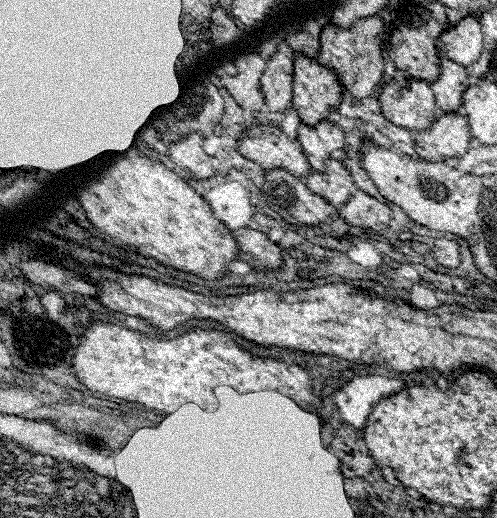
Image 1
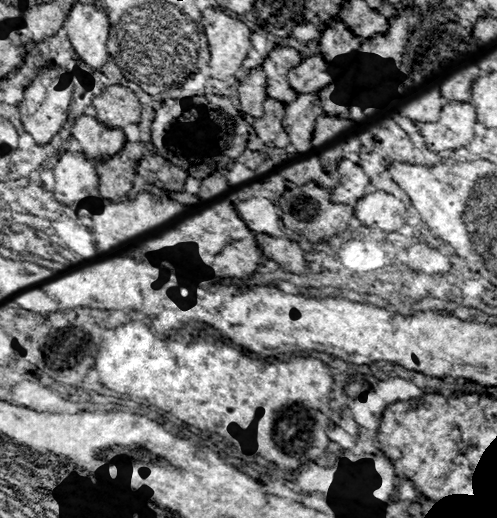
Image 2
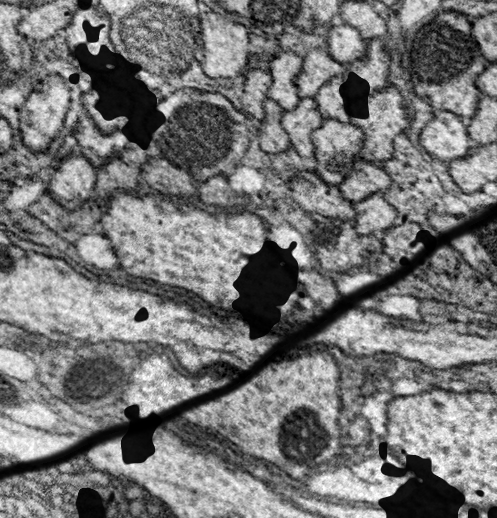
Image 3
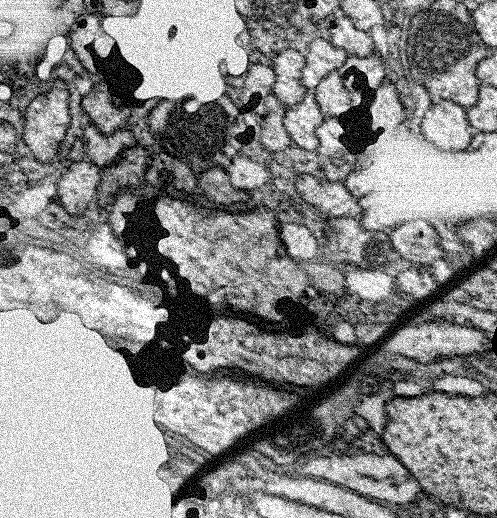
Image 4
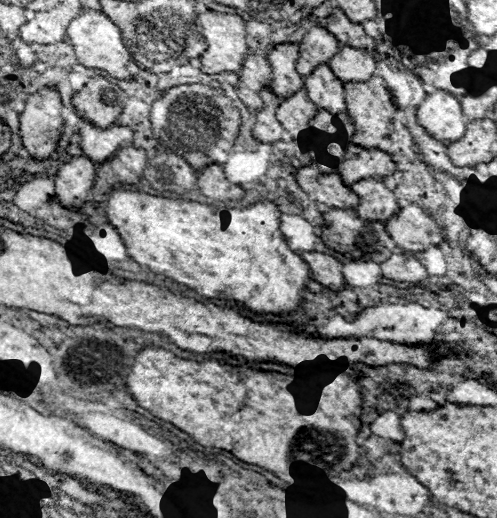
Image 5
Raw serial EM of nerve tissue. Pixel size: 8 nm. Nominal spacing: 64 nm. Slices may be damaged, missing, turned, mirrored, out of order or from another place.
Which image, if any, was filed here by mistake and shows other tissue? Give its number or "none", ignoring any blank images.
none

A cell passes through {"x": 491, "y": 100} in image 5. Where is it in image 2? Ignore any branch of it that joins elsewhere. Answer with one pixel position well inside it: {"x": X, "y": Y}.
{"x": 455, "y": 86}

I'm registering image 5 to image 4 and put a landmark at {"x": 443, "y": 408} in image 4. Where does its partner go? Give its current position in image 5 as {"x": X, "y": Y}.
{"x": 452, "y": 418}

